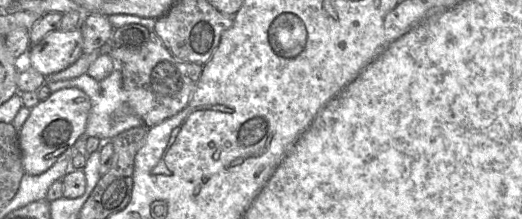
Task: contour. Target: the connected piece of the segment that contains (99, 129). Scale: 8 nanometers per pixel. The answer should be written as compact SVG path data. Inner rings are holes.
M117 65L116 69L114 69L101 81L97 81L89 76L88 73L84 73L76 78L49 82L47 85L51 93L54 93L62 88L76 87L82 90L89 97L91 108L85 129L86 137L84 139L86 140L89 137L97 137L102 141L110 141L114 136L126 130L143 125L142 119L137 116L126 104L126 94L122 85L122 74ZM119 108L122 108L122 111L119 114L119 116L121 116L121 121L115 122L113 120L113 114Z

